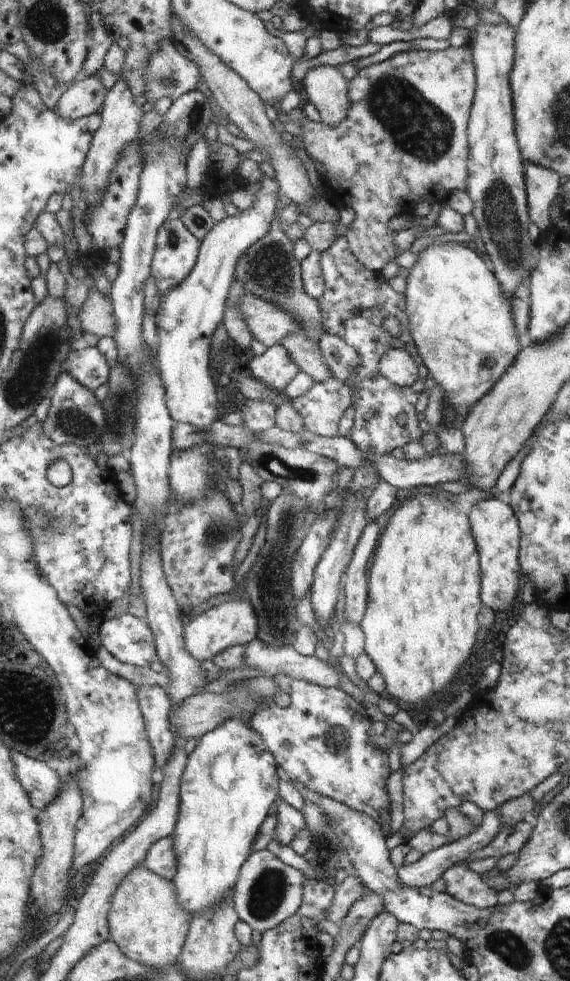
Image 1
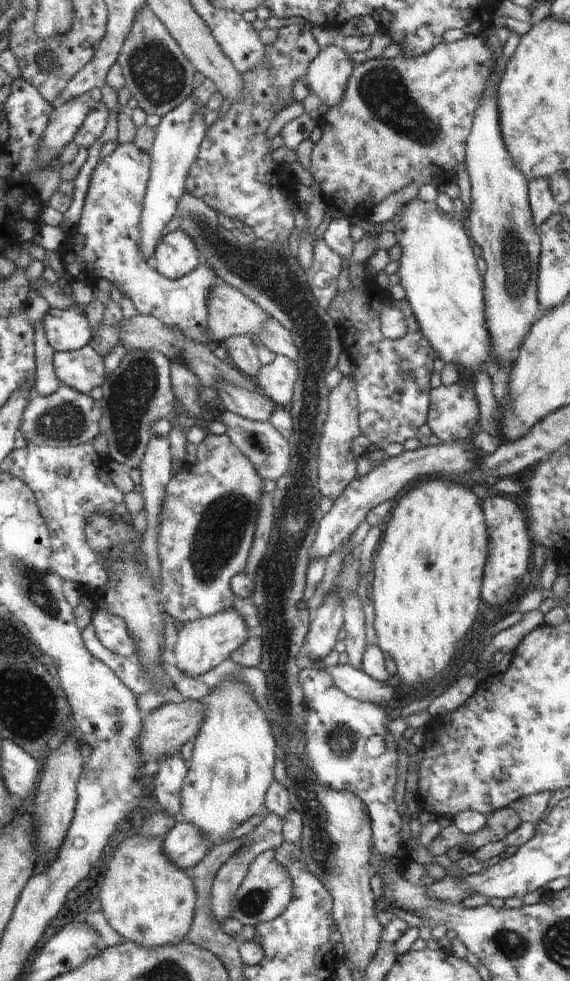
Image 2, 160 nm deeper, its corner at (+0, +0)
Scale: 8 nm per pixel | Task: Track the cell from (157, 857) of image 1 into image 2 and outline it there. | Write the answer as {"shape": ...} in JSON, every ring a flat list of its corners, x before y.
{"shape":[[181,819,162,840,164,856,168,856,168,860,180,870,199,864,212,848,212,842,206,840,196,826]]}

